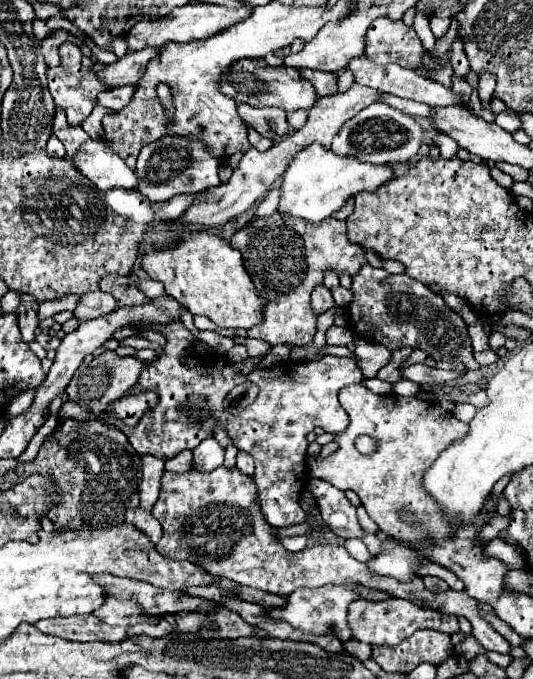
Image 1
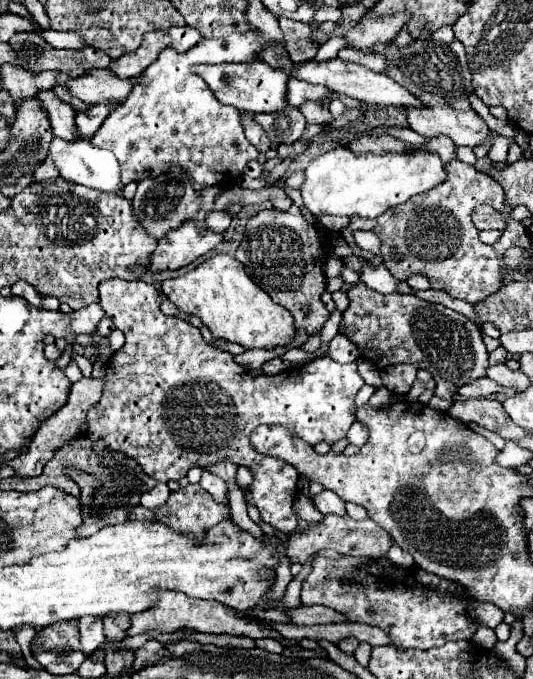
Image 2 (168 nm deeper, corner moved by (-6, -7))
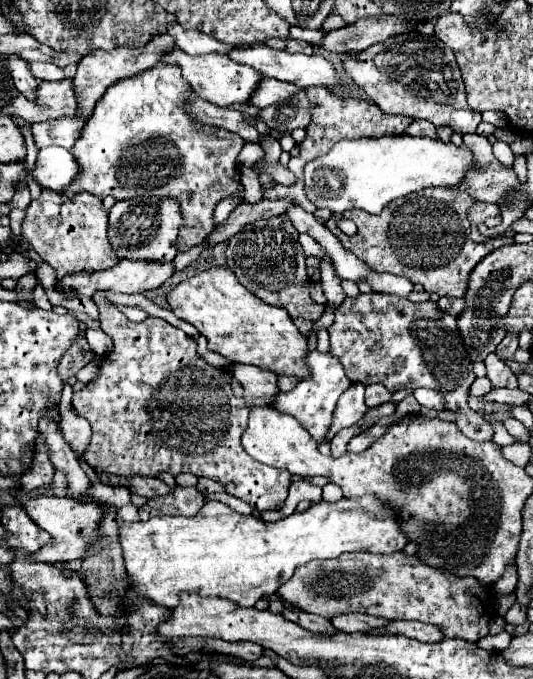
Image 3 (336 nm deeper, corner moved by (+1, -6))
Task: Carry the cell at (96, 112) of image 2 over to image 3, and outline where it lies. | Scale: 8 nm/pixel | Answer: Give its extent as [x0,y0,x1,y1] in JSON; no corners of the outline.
[31,116,87,148]

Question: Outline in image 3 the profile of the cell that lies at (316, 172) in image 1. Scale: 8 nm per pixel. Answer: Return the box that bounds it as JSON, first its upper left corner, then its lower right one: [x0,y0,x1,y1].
[305,136,473,214]

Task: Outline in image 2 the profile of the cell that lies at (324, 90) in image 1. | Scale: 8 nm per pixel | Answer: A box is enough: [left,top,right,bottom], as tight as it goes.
[288,79,330,107]

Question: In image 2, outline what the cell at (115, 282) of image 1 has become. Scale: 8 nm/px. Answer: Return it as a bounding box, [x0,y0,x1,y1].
[88,279,364,535]

